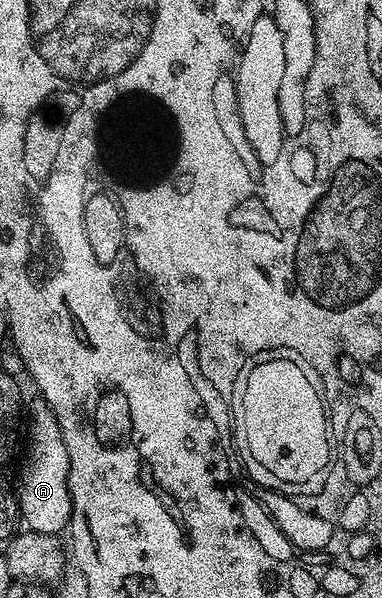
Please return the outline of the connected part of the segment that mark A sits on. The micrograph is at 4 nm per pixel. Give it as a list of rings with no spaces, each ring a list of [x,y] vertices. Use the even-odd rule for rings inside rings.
[[[36,399],[30,402],[29,417],[31,422],[26,422],[25,433],[31,436],[31,442],[27,445],[27,462],[23,465],[23,474],[17,484],[17,496],[19,499],[19,515],[22,524],[33,533],[49,533],[59,535],[70,526],[71,523],[71,492],[69,491],[69,451],[65,448],[65,439],[61,435],[61,423],[57,423],[57,415],[47,405],[46,401]]]

